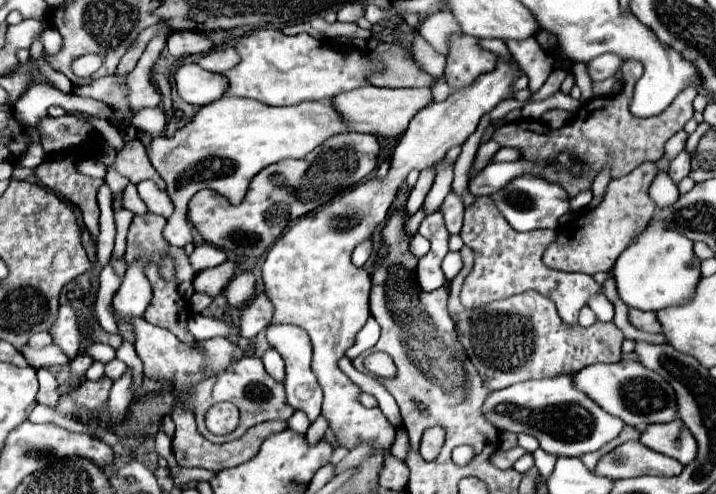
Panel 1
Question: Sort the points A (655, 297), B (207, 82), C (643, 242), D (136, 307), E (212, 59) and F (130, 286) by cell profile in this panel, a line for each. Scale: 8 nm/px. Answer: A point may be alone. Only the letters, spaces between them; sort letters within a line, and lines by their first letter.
A C
B
D F
E

